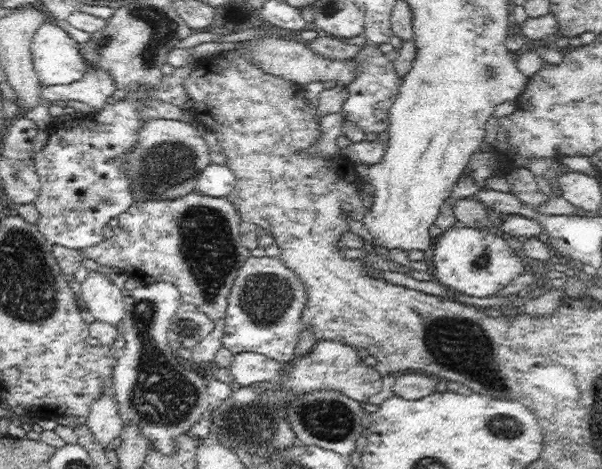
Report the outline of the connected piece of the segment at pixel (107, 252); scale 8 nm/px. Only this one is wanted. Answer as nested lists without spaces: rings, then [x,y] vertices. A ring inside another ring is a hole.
[[[195,189],[187,196],[176,199],[134,201],[129,210],[116,218],[119,222],[117,227],[112,228],[113,236],[95,246],[80,249],[84,258],[91,258],[101,266],[121,268],[126,276],[144,284],[170,282],[180,292],[181,302],[194,304],[214,321],[224,318],[235,277],[252,251],[243,246],[239,231],[242,219],[229,198],[215,198]]]

